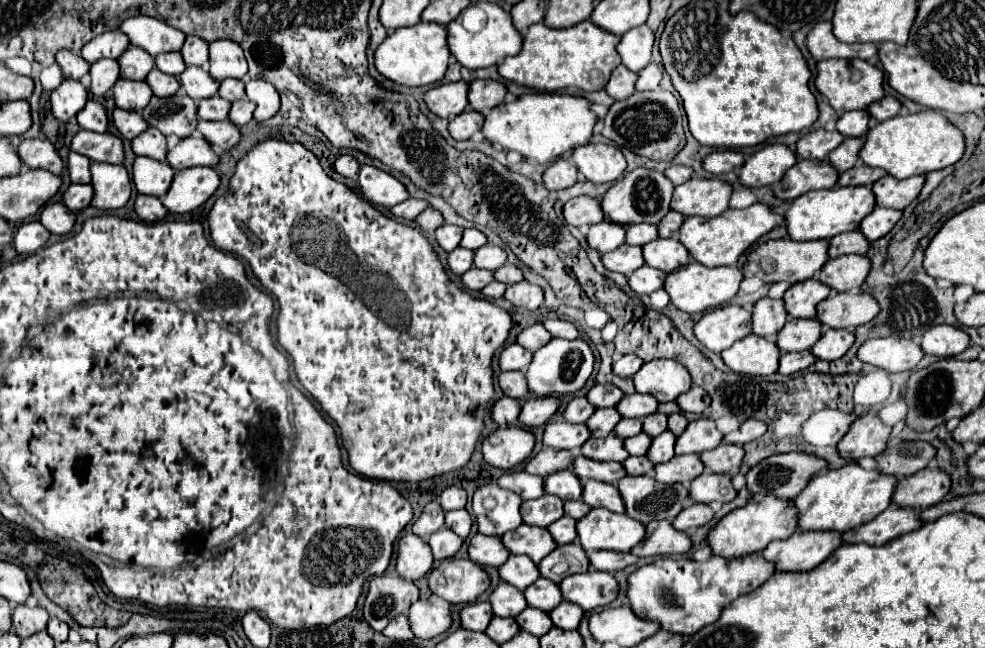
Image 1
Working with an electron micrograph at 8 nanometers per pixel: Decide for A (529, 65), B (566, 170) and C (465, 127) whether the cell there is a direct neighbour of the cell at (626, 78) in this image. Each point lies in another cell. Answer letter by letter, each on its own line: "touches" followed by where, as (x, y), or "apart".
A: touches (610, 74)
B: apart
C: apart

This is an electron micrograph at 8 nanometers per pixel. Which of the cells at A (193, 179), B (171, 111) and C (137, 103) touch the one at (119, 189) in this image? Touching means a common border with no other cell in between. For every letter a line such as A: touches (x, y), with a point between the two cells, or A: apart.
A: apart
B: apart
C: apart

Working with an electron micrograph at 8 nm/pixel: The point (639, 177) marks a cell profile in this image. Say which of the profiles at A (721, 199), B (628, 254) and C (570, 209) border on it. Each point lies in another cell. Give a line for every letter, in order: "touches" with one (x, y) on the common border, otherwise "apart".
A: touches (672, 197)
B: apart
C: touches (602, 209)

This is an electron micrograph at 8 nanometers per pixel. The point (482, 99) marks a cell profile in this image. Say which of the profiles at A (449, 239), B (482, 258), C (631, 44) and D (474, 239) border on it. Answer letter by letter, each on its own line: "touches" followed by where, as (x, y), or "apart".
A: apart
B: apart
C: apart
D: apart

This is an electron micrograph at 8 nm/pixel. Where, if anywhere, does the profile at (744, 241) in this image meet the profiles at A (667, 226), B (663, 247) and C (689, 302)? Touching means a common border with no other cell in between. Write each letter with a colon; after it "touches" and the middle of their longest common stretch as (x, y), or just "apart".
A: touches (680, 227)
B: touches (685, 247)
C: touches (712, 266)

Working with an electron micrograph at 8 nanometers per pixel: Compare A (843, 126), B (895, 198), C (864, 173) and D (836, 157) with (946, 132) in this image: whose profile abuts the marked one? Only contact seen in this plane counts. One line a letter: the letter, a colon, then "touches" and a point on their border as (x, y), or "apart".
A: touches (868, 129)
B: touches (904, 177)
C: touches (874, 167)
D: touches (861, 149)

